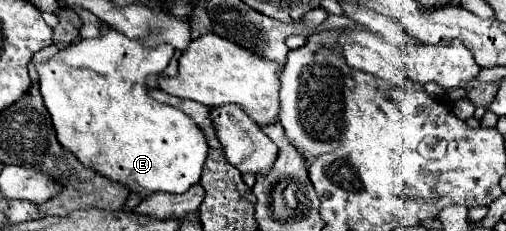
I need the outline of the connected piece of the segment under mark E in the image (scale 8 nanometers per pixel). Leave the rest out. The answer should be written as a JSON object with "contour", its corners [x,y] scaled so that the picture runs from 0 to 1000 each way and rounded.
{"contour":[[[200,91],[204,143],[184,169],[160,169],[148,195],[136,195],[113,221],[85,273],[73,273],[77,377],[89,463],[101,498],[105,550],[113,567],[117,619],[136,645],[168,723],[251,801],[259,827],[271,827],[279,853],[330,827],[358,844],[374,827],[385,792],[393,792],[401,758],[401,714],[409,688],[409,610],[401,567],[346,463],[306,437],[294,411],[291,325],[314,316],[334,281],[334,255],[346,229],[338,195],[283,203],[275,169],[255,169],[243,143],[219,126],[208,91]]]}

